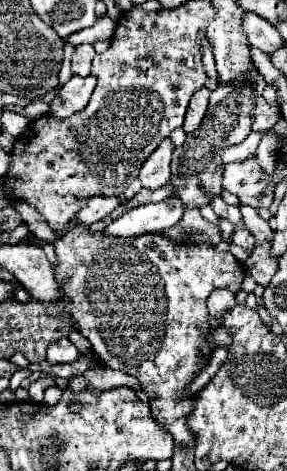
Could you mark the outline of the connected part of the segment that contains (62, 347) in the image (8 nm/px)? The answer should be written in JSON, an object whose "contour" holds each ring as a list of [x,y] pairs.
{"contour":[[[60,338],[58,342],[52,342],[48,346],[50,364],[66,364],[66,362],[74,362],[76,358],[78,358],[78,350],[68,338]]]}

